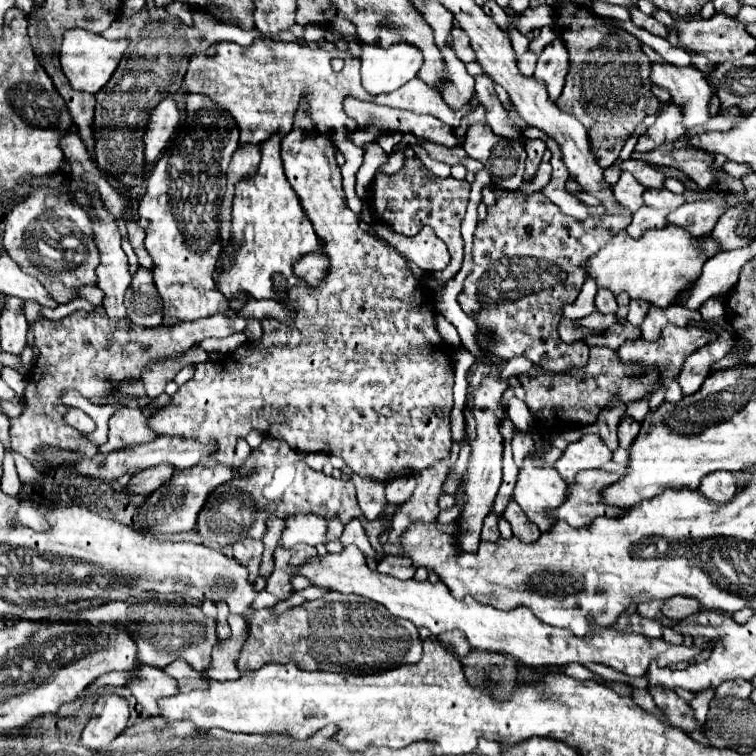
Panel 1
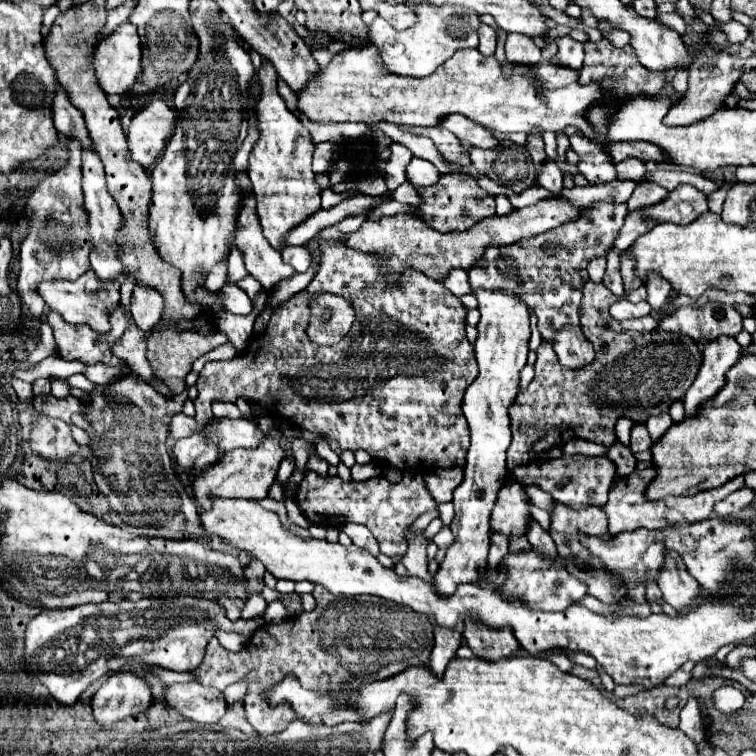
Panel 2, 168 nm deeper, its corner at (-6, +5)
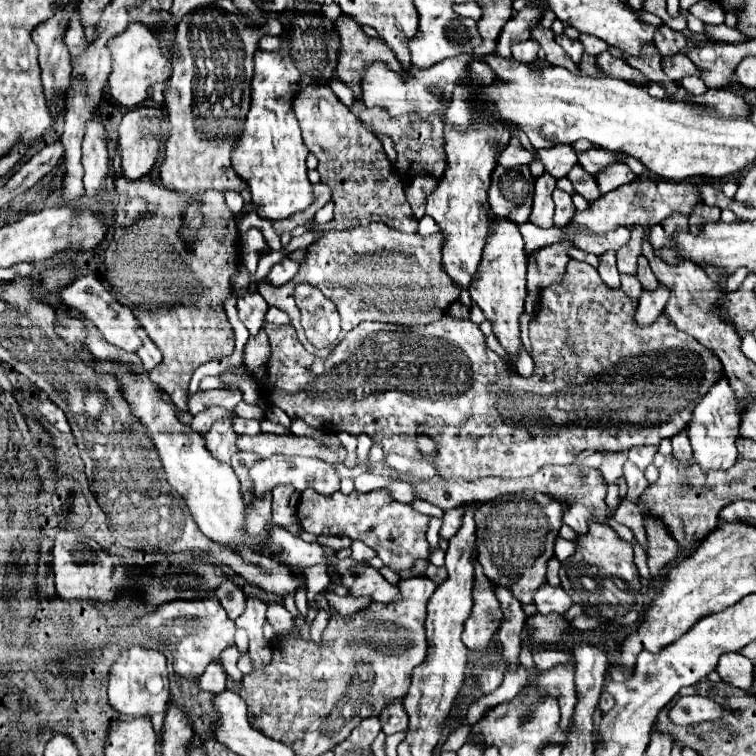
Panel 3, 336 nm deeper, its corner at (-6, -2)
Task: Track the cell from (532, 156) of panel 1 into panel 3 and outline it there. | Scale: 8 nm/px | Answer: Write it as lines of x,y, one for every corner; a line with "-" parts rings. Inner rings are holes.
555,187
553,201
555,201
555,225
563,227
563,223
567,223
567,219
571,219
571,215
575,213
571,195
565,193
565,191
561,191
559,187

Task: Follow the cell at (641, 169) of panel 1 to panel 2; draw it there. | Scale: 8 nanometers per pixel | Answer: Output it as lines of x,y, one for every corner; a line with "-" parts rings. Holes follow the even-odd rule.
623,160
619,164
615,164
617,168
617,180
641,180
645,174
645,164
643,160

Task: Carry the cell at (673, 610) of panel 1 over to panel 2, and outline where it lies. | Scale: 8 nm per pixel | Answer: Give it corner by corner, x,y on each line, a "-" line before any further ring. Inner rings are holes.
667,556
667,560
663,562
657,584
661,588
663,600
675,610
683,610
685,606
689,606
693,598
701,592
697,580
687,572
687,568
683,568
683,562
675,556

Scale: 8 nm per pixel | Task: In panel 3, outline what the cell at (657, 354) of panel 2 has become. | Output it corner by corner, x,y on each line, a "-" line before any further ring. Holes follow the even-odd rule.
571,261
563,281
541,291
541,313
529,325
535,365
532,378
523,378
516,371
509,371
505,360
487,349
485,337
477,323
471,319
457,319
449,313
443,313
443,317
431,325
417,325
411,329
405,325
365,321
343,339
347,342
343,347
343,359
339,359
339,351
331,353
327,359
319,359
305,351
293,325
275,327
267,323
265,331
271,343
271,357
267,361
267,375
261,379
261,397
271,399
273,403
285,403
283,409
287,415
291,415
291,419
301,417
315,429
327,427
355,437
365,433
375,445
383,447
385,455
397,453
411,459
429,457
417,449
417,437
431,437
437,445
437,453
431,457
431,461
443,479
461,477
465,481
475,481
487,475
513,479
527,477
549,463
569,465
575,455
585,449
619,453
637,445
657,445
663,437
673,437
687,427
691,407
695,407
695,403
719,377
721,363
713,359
711,353
709,375
707,369
699,371
699,375
695,375
695,371
693,375
689,375
689,371
663,373
659,371
661,367
651,371
651,355
655,355
655,351
665,355
667,351
683,351
681,347
687,347
695,353
705,351
705,347
695,339
691,339
689,345
687,333
677,331
665,319
665,315
661,315
651,327
635,327
635,323
631,323
635,307
637,303
631,303
621,289
607,287
599,279
595,267
-
645,353
651,355
635,357
-
509,386
531,390
533,397
523,401
511,399
-
643,411
649,411
649,415
643,417

